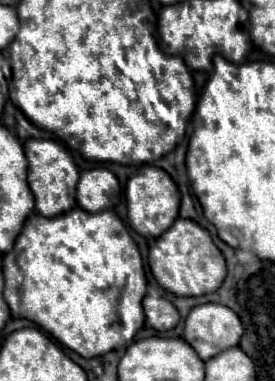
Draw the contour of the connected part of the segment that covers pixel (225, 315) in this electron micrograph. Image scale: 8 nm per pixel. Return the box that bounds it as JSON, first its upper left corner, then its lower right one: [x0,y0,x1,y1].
[183,304,243,360]

